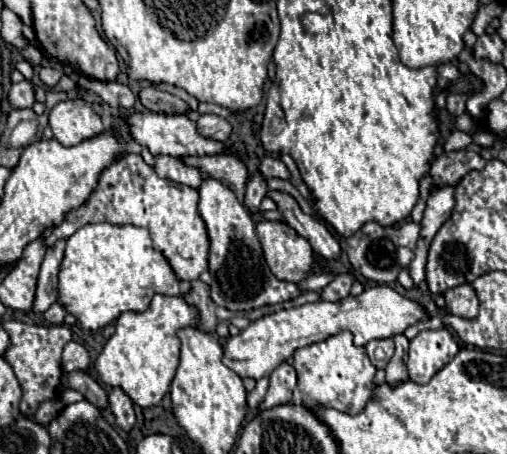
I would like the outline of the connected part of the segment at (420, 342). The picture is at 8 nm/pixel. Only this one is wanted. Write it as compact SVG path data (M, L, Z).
M447 328L419 332L409 344L409 378L417 384L427 384L457 352L459 344Z

